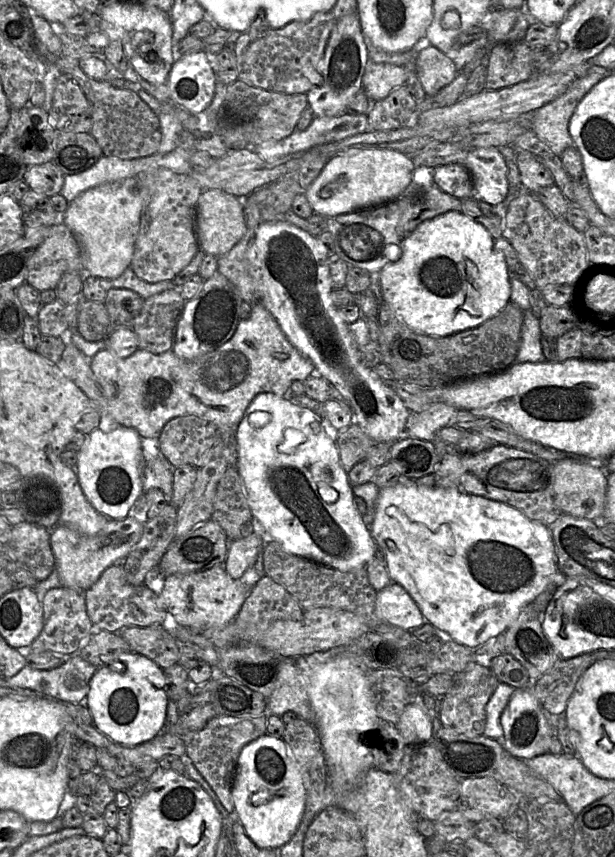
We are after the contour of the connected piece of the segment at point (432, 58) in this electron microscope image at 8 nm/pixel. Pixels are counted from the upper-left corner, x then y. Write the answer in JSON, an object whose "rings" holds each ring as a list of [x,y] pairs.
{"rings":[[[426,41],[420,42],[419,52],[416,55],[416,70],[427,96],[438,93],[457,75],[452,59],[439,49],[427,45]]]}

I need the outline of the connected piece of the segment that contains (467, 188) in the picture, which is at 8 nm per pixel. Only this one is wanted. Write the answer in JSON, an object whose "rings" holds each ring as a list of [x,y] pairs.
{"rings":[[[453,163],[434,168],[433,182],[441,191],[460,200],[474,195],[470,173],[461,164]]]}

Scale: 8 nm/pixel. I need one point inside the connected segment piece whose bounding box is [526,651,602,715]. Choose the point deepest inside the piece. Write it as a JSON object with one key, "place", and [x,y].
{"place":[553,689]}

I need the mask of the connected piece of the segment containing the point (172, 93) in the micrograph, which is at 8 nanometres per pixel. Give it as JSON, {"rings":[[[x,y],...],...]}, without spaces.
{"rings":[[[204,51],[178,56],[166,83],[170,102],[197,115],[211,104],[217,80],[211,57]]]}

